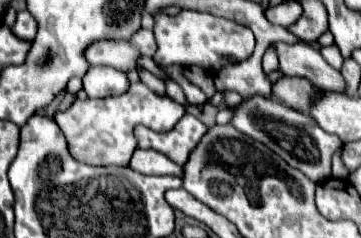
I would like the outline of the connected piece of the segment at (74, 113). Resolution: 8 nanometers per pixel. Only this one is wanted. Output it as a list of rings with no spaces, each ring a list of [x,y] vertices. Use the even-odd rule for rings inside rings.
[[[131,82],[127,92],[111,98],[101,100],[75,100],[67,110],[55,112],[55,122],[61,126],[71,154],[93,166],[127,166],[131,160],[133,150],[137,148],[137,142],[133,138],[133,128],[137,124],[143,124],[155,132],[167,132],[171,130],[183,116],[183,106],[171,100],[169,96],[159,96],[153,90],[149,90],[143,82]]]

